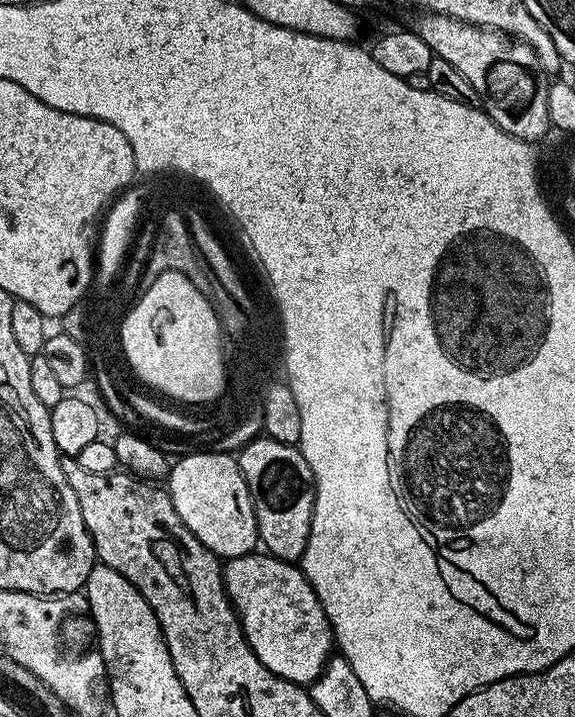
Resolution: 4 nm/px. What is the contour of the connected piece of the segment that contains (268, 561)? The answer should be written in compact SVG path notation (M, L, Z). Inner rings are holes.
M253 550L245 556L231 557L223 569L228 601L240 619L246 642L250 650L254 650L258 662L262 662L266 670L278 674L278 678L286 678L301 686L311 686L322 674L328 657L333 655L334 637L324 607L318 602L303 571L295 563L269 556L264 550Z

